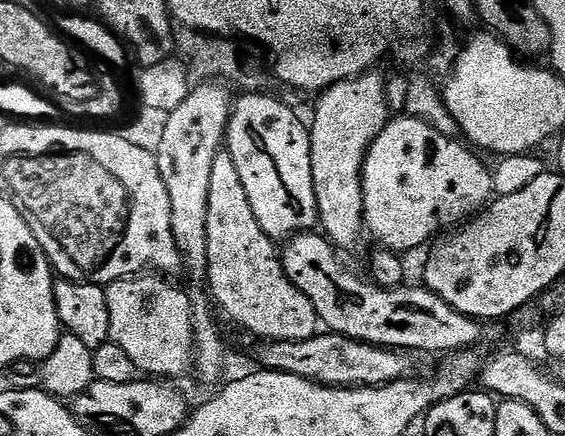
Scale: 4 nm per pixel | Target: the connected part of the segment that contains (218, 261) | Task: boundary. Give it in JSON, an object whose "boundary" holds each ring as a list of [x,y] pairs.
{"boundary":[[[220,152],[212,164],[206,277],[209,293],[220,314],[222,309],[223,316],[232,325],[255,334],[258,340],[304,340],[319,333],[318,313],[312,308],[308,296],[288,280],[275,239],[268,237],[264,228],[256,224],[252,204],[248,204],[244,183],[240,181],[240,172],[236,172],[236,164],[228,152]]]}

